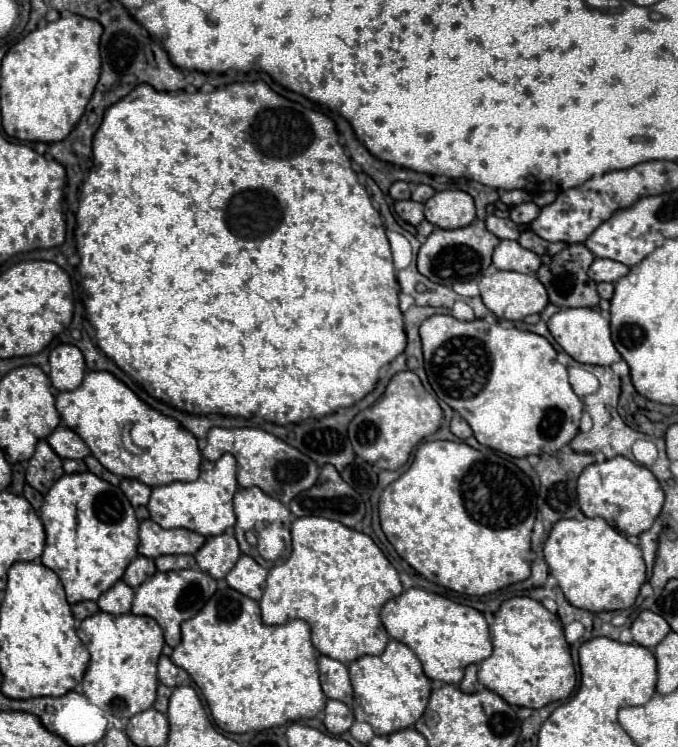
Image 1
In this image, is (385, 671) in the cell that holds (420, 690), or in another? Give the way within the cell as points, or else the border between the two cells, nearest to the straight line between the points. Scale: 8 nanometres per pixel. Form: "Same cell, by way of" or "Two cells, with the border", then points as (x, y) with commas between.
Same cell, by way of (425, 685), (397, 686)

